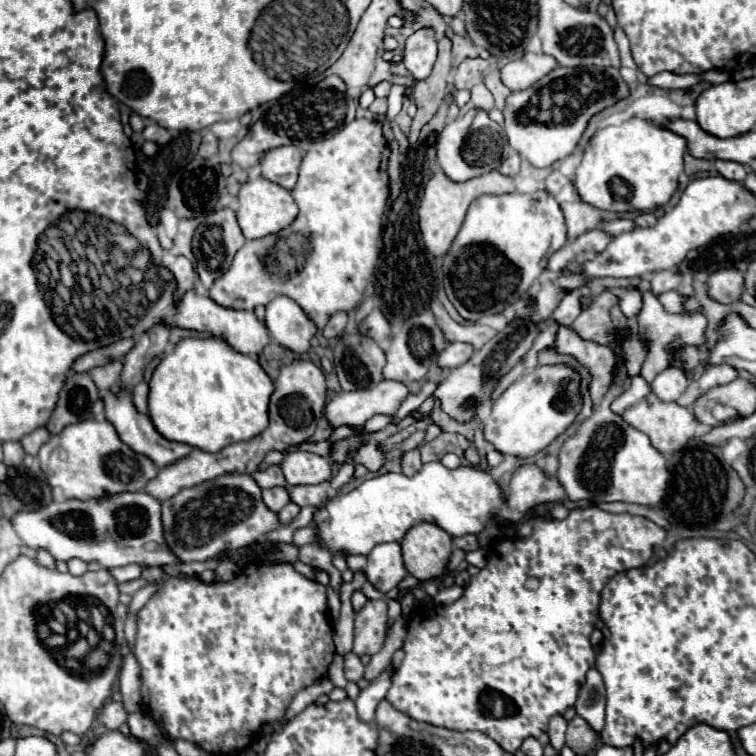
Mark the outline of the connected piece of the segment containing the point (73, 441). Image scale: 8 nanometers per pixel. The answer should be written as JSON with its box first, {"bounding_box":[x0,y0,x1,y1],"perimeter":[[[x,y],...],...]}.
{"bounding_box":[38,421,158,501],"perimeter":[[[80,421],[74,423],[72,427],[66,427],[60,435],[52,435],[48,443],[42,445],[40,453],[38,453],[42,471],[46,475],[46,481],[50,485],[58,485],[66,499],[78,499],[78,501],[88,501],[88,499],[104,499],[110,495],[118,495],[124,491],[144,491],[146,483],[152,481],[158,475],[158,467],[152,463],[152,459],[148,459],[146,455],[140,455],[136,451],[132,451],[116,433],[116,429],[112,427],[112,423],[108,421]]]}

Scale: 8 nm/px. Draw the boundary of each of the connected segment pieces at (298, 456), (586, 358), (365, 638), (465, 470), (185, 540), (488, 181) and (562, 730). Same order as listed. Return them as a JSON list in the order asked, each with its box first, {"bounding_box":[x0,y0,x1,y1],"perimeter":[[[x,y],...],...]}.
[{"bounding_box":[282,451,332,485],"perimeter":[[[290,451],[282,461],[288,485],[318,485],[332,479],[332,465],[326,457],[308,451]]]},{"bounding_box":[548,325,618,409],"perimeter":[[[558,325],[558,333],[554,343],[548,347],[556,351],[558,355],[570,355],[574,357],[588,373],[590,373],[590,385],[588,393],[592,399],[594,409],[602,401],[604,393],[614,381],[616,363],[618,363],[618,339],[610,345],[600,345],[596,341],[582,339],[574,329],[566,325]]]},{"bounding_box":[354,599,388,655],"perimeter":[[[384,599],[368,601],[364,609],[356,613],[354,625],[354,653],[362,655],[376,655],[386,639],[386,617],[388,617],[388,603]]]},{"bounding_box":[314,463,506,555],"perimeter":[[[424,463],[414,477],[384,473],[360,483],[346,495],[334,495],[324,509],[316,511],[314,521],[326,549],[368,555],[380,543],[402,541],[408,529],[424,521],[442,527],[452,537],[480,533],[496,519],[504,503],[506,495],[488,471],[472,465],[450,471],[442,463]]]},{"bounding_box":[162,475,278,561],"perimeter":[[[222,475],[216,481],[190,487],[162,503],[162,523],[168,547],[182,561],[206,561],[220,551],[234,551],[254,541],[264,539],[272,529],[278,529],[276,513],[264,507],[260,487],[250,475]]]},{"bounding_box":[418,171,516,255],"perimeter":[[[490,171],[488,175],[480,175],[476,179],[470,179],[468,183],[452,183],[444,173],[432,175],[432,179],[428,181],[428,185],[424,189],[424,197],[420,201],[420,207],[418,207],[418,217],[420,217],[418,225],[420,225],[426,249],[432,255],[446,255],[446,251],[450,249],[454,237],[458,235],[462,221],[466,217],[466,211],[474,199],[478,199],[484,193],[504,195],[504,193],[512,193],[514,189],[516,189],[514,179],[502,175],[500,171]]]},{"bounding_box":[548,715,566,751],"perimeter":[[[554,715],[550,719],[550,727],[548,727],[548,735],[550,735],[550,745],[560,751],[564,747],[564,735],[566,735],[566,719],[562,715]]]}]

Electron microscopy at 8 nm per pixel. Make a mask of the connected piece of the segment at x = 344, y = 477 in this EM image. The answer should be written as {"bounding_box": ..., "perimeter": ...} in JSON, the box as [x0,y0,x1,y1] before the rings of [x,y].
{"bounding_box":[330,462,355,490],"perimeter":[[[351,462],[344,463],[337,475],[330,481],[331,486],[337,490],[341,489],[353,478],[354,467],[355,465]]]}

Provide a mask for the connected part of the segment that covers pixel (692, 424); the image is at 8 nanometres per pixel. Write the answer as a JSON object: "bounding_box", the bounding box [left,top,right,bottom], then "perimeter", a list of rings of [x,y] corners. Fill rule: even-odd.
{"bounding_box":[622,393,698,455],"perimeter":[[[648,393],[640,403],[632,405],[630,409],[626,409],[622,413],[622,419],[628,425],[632,425],[634,429],[646,433],[650,437],[652,447],[656,447],[664,455],[680,451],[680,447],[684,447],[684,443],[688,443],[696,435],[696,427],[698,427],[694,415],[686,407],[680,407],[678,403],[660,401],[654,393]]]}

